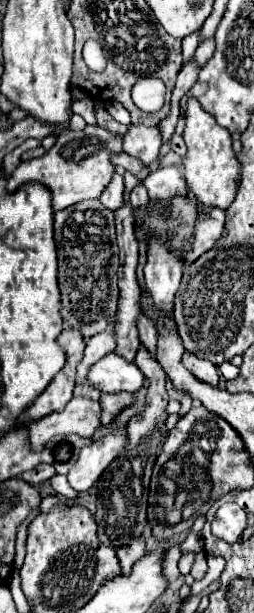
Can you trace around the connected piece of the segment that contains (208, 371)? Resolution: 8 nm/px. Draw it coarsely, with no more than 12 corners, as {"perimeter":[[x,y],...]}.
{"perimeter":[[190,352],[182,364],[202,382],[218,386],[218,368]]}

